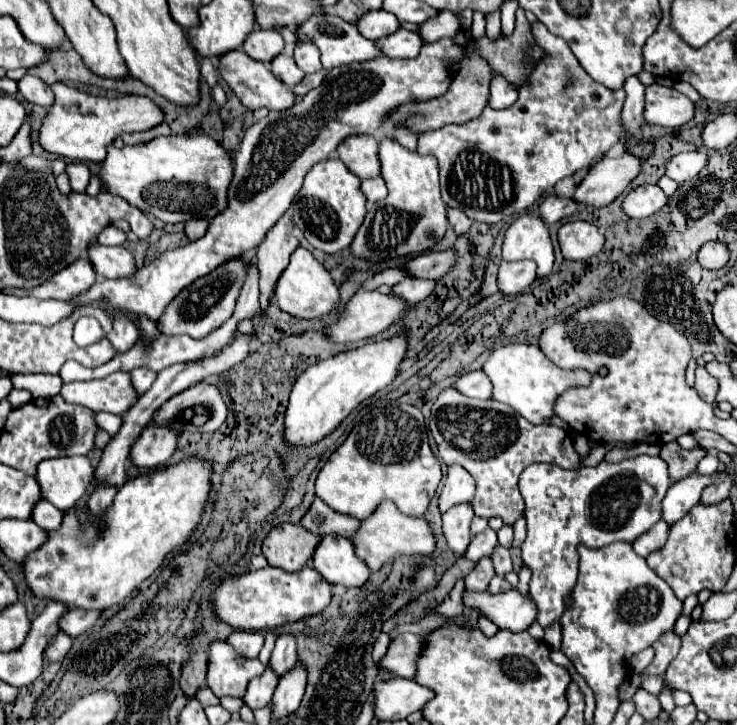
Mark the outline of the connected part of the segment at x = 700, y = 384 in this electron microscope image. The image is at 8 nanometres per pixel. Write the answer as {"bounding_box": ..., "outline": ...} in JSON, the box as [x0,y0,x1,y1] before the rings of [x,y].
{"bounding_box":[696,367,718,403],"outline":[[[696,367],[696,391],[706,403],[714,403],[718,393],[718,381],[704,367]]]}

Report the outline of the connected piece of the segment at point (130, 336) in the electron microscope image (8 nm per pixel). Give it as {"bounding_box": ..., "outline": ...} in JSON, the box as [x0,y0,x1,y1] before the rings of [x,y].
{"bounding_box":[108,315,138,355],"outline":[[[116,315],[114,329],[110,331],[108,339],[110,339],[116,355],[122,355],[122,353],[130,351],[136,345],[138,329],[134,327],[134,323],[128,323],[128,319],[124,319],[122,315]]]}

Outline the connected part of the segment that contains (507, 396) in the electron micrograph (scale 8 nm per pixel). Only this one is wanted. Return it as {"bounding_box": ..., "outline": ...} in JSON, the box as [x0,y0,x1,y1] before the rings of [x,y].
{"bounding_box":[482,343,592,425],"outline":[[[510,343],[506,347],[498,347],[488,357],[482,371],[494,383],[494,399],[510,405],[516,413],[520,413],[534,425],[548,425],[550,419],[556,417],[554,407],[564,391],[572,387],[588,387],[592,381],[592,375],[586,369],[562,369],[552,363],[540,347],[524,343]]]}

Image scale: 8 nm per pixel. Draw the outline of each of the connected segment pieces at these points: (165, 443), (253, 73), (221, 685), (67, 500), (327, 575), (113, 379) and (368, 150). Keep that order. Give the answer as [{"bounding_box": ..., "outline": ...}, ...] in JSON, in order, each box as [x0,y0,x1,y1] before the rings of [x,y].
[{"bounding_box":[130,425,178,469],"outline":[[[148,425],[130,451],[132,463],[144,469],[156,469],[164,465],[176,451],[176,439],[178,431],[164,425]]]},{"bounding_box":[220,51,298,111],"outline":[[[228,51],[228,55],[220,59],[220,73],[230,85],[230,89],[238,95],[242,105],[250,111],[256,111],[262,107],[266,107],[268,111],[286,111],[288,107],[294,107],[298,101],[298,97],[280,79],[276,79],[276,75],[270,71],[268,65],[254,61],[252,57],[244,55],[244,51]]]},{"bounding_box":[208,641,266,697],"outline":[[[224,641],[210,645],[208,687],[216,697],[244,697],[248,683],[266,671],[258,659],[240,659]]]},{"bounding_box":[38,457,94,511],"outline":[[[58,457],[46,459],[38,467],[38,483],[44,499],[60,511],[68,511],[88,491],[94,477],[94,467],[88,457]]]},{"bounding_box":[312,535,370,587],"outline":[[[322,535],[312,557],[312,567],[328,581],[344,587],[360,587],[370,569],[354,555],[354,545],[342,535]]]},{"bounding_box":[60,371,140,413],"outline":[[[118,371],[104,379],[78,381],[68,383],[60,391],[68,403],[84,405],[92,411],[108,411],[108,413],[128,413],[132,405],[140,399],[138,391],[132,385],[130,373]]]},{"bounding_box":[338,135,380,179],"outline":[[[352,135],[340,143],[338,153],[344,165],[358,175],[360,179],[380,177],[380,159],[378,159],[380,141],[372,135]]]}]

